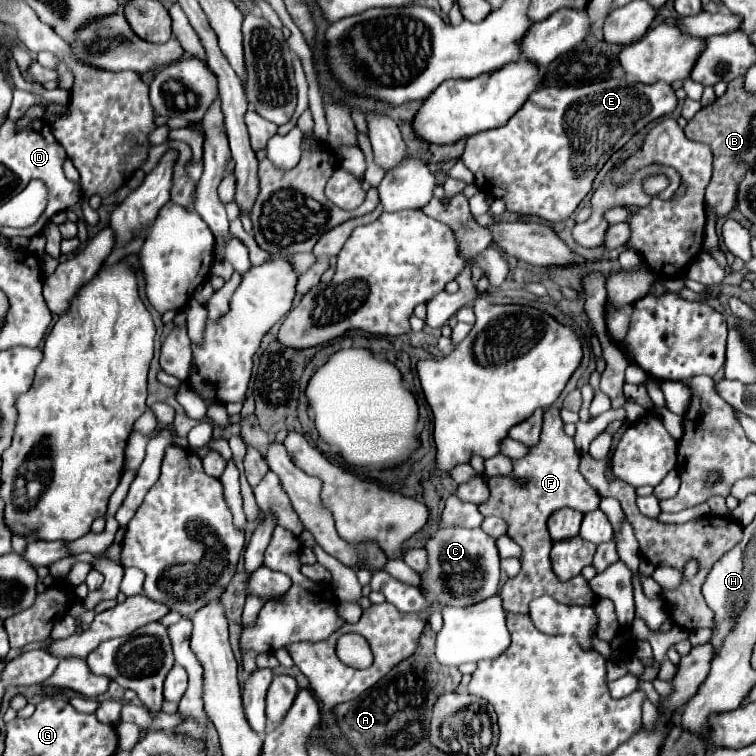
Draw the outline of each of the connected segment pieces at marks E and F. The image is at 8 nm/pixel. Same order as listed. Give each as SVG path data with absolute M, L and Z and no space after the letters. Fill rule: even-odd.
M608 79L582 87L540 87L504 127L476 133L466 139L462 155L464 165L474 173L474 185L478 191L492 195L494 199L502 199L506 203L506 211L536 215L548 223L560 223L566 221L590 193L592 181L602 165L640 129L644 129L650 121L672 113L674 107L674 89L664 83L640 85L628 79Z
M552 405L544 411L544 423L540 433L540 443L530 447L530 453L522 459L514 461L514 471L508 477L490 477L490 497L478 505L480 513L484 517L496 515L502 517L508 523L508 537L516 541L522 547L522 571L518 577L508 579L500 591L500 597L504 601L506 611L514 613L528 613L528 605L532 599L550 595L556 601L564 605L592 605L594 593L590 591L586 579L582 575L560 581L552 567L550 567L550 547L552 539L548 535L546 521L548 517L562 509L562 507L574 507L580 509L580 513L588 513L598 507L600 495L596 489L592 489L586 479L578 471L580 457L574 447L574 439L564 433L564 423L560 419L560 407ZM518 479L526 479L520 483Z

